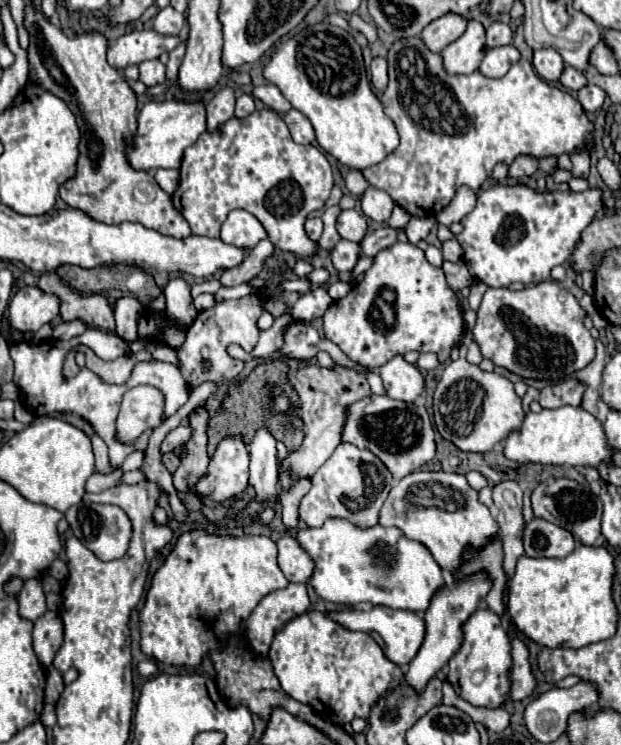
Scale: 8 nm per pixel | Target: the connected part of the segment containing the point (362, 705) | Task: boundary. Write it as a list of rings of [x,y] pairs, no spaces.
[[[318,610],[290,620],[274,636],[268,656],[274,660],[274,674],[288,696],[312,706],[326,722],[340,726],[354,718],[368,720],[368,708],[376,704],[376,696],[384,696],[396,680],[404,680],[402,668],[392,664],[366,632],[352,632]]]

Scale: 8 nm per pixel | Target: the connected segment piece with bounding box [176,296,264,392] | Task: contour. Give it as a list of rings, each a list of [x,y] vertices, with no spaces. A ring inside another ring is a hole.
[[[246,296],[240,300],[222,300],[214,308],[198,314],[198,318],[188,328],[186,342],[176,350],[178,368],[180,368],[180,374],[184,376],[188,392],[192,392],[196,386],[200,386],[204,382],[214,382],[216,386],[220,386],[228,380],[240,378],[240,374],[244,370],[244,362],[232,358],[226,350],[230,344],[238,344],[247,352],[254,348],[251,347],[251,344],[258,342],[260,330],[256,328],[256,320],[262,314],[262,300],[264,300],[262,296]],[[206,356],[212,362],[212,370],[208,374],[202,374],[202,360]]]

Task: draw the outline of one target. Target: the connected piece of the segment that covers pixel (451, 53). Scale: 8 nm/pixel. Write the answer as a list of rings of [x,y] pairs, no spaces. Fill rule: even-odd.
[[[470,20],[466,32],[440,52],[444,70],[450,76],[472,74],[474,70],[478,70],[478,66],[484,58],[484,50],[486,50],[484,26],[480,22]]]

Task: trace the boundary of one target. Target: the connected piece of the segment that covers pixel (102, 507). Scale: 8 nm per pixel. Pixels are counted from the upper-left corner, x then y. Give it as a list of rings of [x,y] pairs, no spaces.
[[[80,502],[76,506],[72,506],[64,518],[68,520],[72,534],[88,548],[92,550],[100,560],[116,560],[122,558],[128,550],[128,542],[132,536],[132,524],[128,520],[128,516],[124,514],[122,508],[118,506],[110,506],[110,504],[88,504],[88,502]]]

